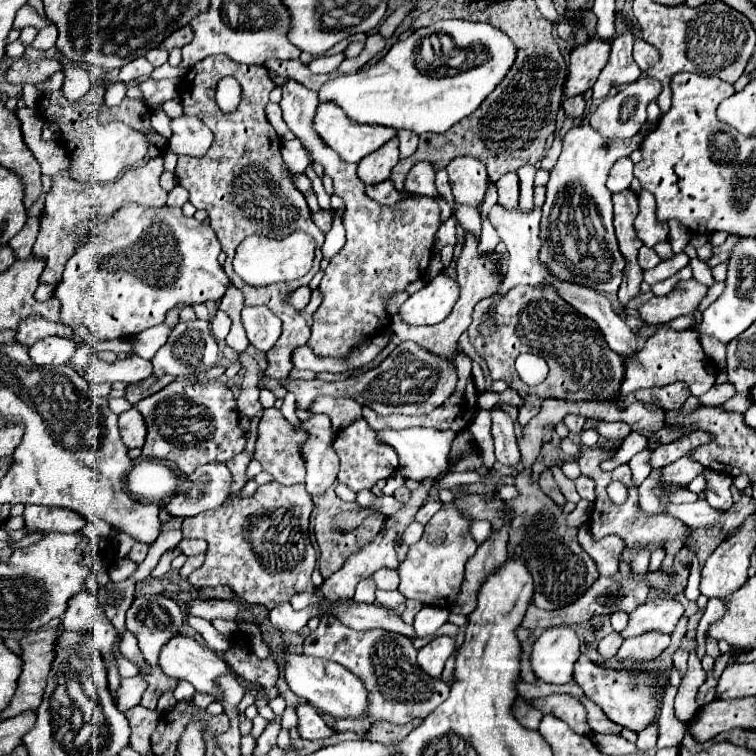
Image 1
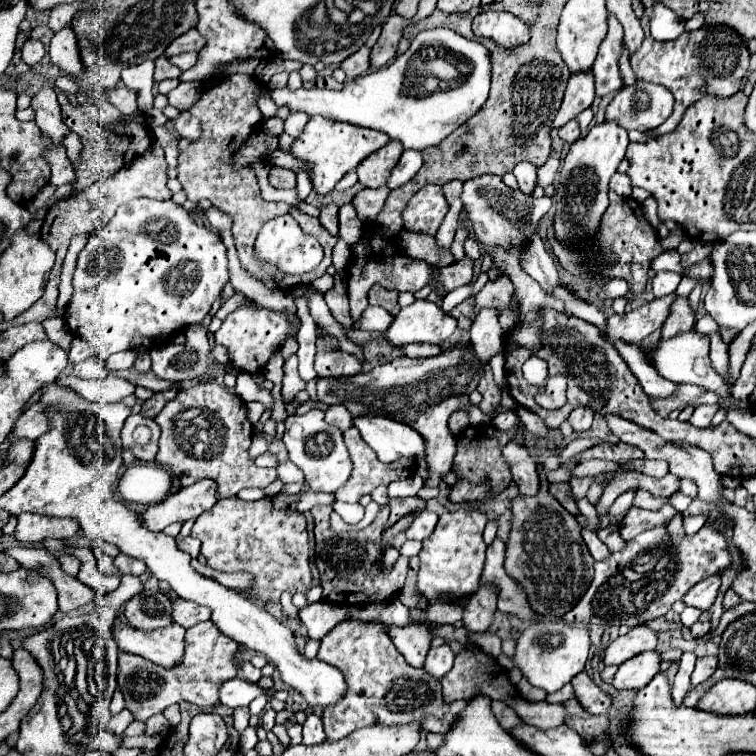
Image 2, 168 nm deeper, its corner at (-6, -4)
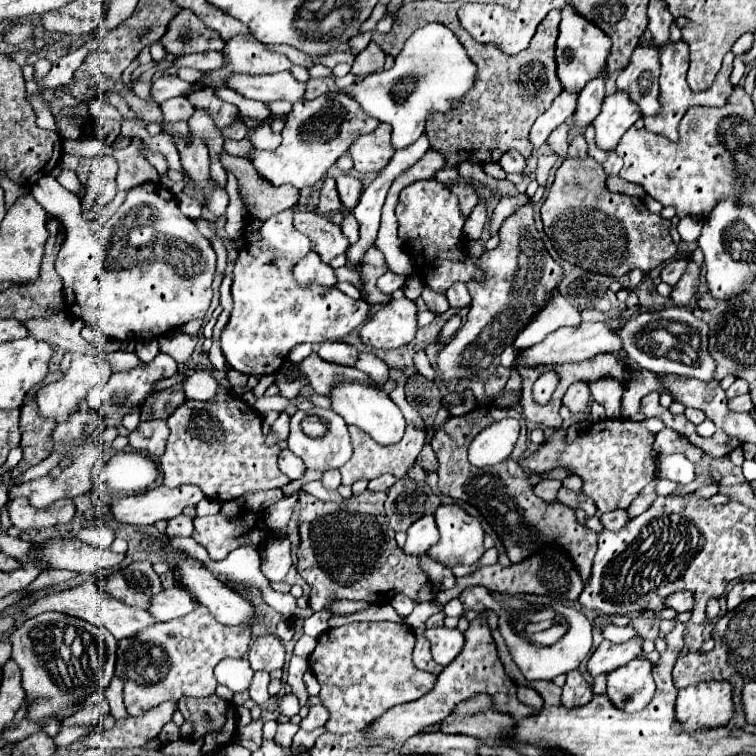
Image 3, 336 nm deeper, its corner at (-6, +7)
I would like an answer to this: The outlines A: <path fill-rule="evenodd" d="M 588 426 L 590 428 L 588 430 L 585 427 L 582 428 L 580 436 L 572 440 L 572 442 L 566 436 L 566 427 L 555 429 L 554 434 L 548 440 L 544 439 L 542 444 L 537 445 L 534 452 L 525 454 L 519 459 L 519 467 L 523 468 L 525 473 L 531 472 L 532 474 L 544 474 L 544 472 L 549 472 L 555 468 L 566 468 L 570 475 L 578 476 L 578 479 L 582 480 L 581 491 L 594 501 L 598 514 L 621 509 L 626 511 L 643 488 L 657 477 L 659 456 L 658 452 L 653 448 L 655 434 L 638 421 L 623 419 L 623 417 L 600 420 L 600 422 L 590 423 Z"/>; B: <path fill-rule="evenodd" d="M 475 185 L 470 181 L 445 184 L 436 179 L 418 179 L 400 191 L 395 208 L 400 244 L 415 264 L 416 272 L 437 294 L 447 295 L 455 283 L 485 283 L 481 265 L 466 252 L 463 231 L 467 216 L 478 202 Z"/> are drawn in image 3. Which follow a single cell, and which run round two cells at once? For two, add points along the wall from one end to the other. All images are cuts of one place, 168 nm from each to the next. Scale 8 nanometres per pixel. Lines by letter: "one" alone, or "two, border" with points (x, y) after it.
A: one
B: two, border (448, 184), (448, 188), (457, 197), (460, 208), (466, 217)

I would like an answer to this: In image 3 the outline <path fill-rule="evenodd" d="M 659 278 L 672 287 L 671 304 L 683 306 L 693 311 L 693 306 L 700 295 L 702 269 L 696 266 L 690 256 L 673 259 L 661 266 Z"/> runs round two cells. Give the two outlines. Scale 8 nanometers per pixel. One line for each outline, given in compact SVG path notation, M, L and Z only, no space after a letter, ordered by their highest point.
M685 256L678 260L673 259L665 262L659 272L661 282L665 282L671 287L676 286L690 261L692 261L691 257Z
M690 261L676 286L672 287L671 304L683 306L693 311L693 306L700 295L702 269Z

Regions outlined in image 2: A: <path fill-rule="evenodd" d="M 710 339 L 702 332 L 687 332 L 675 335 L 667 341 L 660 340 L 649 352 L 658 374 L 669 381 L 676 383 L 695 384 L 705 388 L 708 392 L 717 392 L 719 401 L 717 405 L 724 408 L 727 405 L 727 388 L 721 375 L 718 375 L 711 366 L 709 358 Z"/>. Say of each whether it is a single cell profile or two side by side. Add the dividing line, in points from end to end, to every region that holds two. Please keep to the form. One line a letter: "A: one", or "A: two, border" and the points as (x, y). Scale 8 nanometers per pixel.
A: one

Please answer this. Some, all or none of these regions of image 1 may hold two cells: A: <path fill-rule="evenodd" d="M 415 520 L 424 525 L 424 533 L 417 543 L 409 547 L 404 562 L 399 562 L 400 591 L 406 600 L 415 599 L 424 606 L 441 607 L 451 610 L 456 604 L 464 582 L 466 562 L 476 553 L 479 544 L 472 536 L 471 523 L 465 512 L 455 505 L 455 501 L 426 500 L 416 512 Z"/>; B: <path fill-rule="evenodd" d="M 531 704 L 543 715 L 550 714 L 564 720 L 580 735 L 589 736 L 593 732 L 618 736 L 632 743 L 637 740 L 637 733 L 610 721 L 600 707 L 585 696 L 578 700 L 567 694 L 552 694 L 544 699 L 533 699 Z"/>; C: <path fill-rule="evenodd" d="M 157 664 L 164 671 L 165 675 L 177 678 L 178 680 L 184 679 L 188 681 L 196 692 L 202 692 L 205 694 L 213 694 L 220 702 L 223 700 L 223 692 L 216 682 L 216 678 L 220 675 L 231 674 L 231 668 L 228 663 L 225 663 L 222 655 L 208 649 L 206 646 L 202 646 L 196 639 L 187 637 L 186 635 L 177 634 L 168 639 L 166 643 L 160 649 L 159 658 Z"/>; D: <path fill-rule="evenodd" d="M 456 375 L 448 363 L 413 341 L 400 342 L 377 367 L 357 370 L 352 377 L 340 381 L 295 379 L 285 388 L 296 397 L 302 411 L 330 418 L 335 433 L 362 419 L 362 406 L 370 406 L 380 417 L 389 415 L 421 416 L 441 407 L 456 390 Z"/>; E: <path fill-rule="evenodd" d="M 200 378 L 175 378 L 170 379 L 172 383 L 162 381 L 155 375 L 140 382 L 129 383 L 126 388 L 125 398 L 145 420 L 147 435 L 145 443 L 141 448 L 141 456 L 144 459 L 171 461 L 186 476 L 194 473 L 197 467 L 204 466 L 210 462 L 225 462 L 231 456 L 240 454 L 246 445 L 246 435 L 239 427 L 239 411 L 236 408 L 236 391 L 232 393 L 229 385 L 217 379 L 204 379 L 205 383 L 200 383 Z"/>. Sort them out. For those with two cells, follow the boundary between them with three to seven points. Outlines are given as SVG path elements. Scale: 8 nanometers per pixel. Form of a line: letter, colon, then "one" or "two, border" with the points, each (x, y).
A: two, border (443, 503), (427, 520), (425, 525)
B: two, border (579, 700), (586, 712), (587, 725), (591, 731)
C: one
D: two, border (361, 406), (350, 397), (320, 395), (311, 404), (309, 410)
E: two, border (165, 383), (160, 390), (149, 394), (132, 405)

